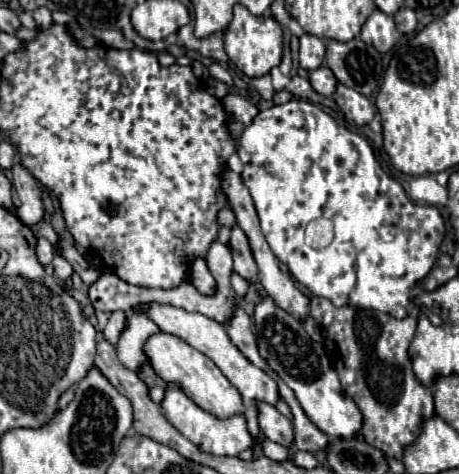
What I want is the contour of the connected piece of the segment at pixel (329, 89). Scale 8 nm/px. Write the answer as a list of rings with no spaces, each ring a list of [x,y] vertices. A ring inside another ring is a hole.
[[[325,65],[319,69],[313,69],[309,73],[309,83],[313,83],[313,89],[323,97],[331,97],[335,93],[335,87],[337,87],[335,75]]]

